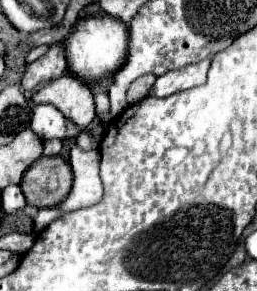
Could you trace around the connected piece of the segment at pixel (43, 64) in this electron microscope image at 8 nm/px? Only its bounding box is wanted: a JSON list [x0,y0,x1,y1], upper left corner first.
[21,43,67,89]

